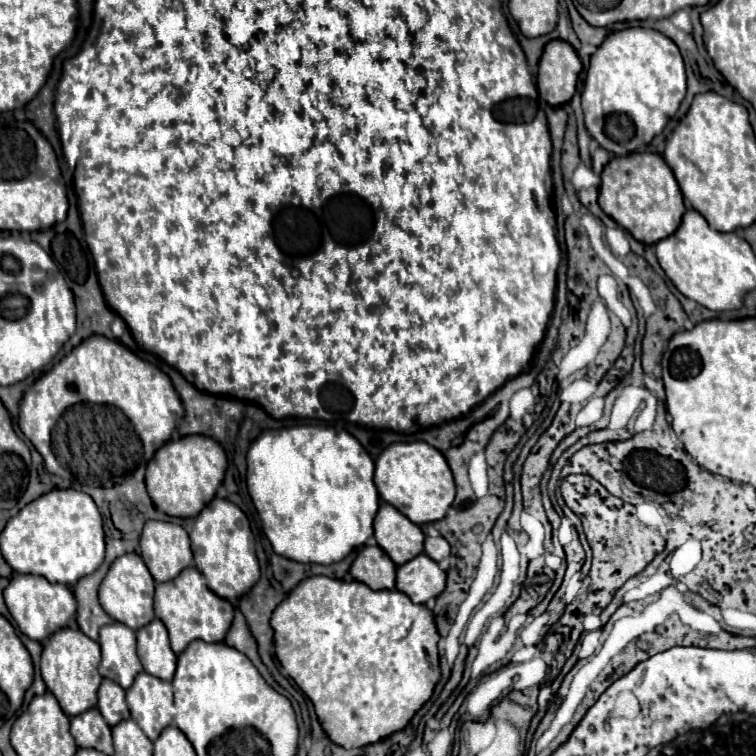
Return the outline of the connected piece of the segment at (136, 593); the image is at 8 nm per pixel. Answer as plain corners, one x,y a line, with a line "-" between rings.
124,554
114,560
112,568
108,570
108,576
100,584
100,604
114,620
126,624
132,630
140,630
142,626
154,620
154,586
156,582
148,572
144,560
138,554

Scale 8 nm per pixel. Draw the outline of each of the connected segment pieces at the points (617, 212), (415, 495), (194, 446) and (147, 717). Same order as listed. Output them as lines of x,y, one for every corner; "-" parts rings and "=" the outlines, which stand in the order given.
634,152
630,156
610,160
602,172
598,204
618,222
618,226
628,230
642,244
656,244
676,232
686,212
684,198
672,170
664,164
660,154
652,152
=
424,442
390,444
376,460
374,484
386,504
400,510
418,526
442,520
456,496
456,486
448,462
444,456
440,456
440,452
436,452
436,448
=
184,436
164,444
148,462
146,488
158,510
176,518
194,518
216,496
224,480
228,460
220,444
206,436
=
140,672
130,690
126,690
132,720
150,740
156,740
166,726
172,726
172,684

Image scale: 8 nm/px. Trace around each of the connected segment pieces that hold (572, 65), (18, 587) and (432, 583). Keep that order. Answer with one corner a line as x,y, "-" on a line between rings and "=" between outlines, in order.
548,42
538,72
538,92
550,106
564,106
576,92
582,62
568,42
=
14,574
8,588
4,590
4,598
6,598
6,606
8,606
14,622
18,624
20,632
36,642
42,642
48,636
52,636
54,632
66,628
66,624
76,614
76,598
70,592
70,588
64,584
50,584
42,576
=
426,554
412,558
396,570
396,590
410,596
414,604
426,604
446,588
446,572

